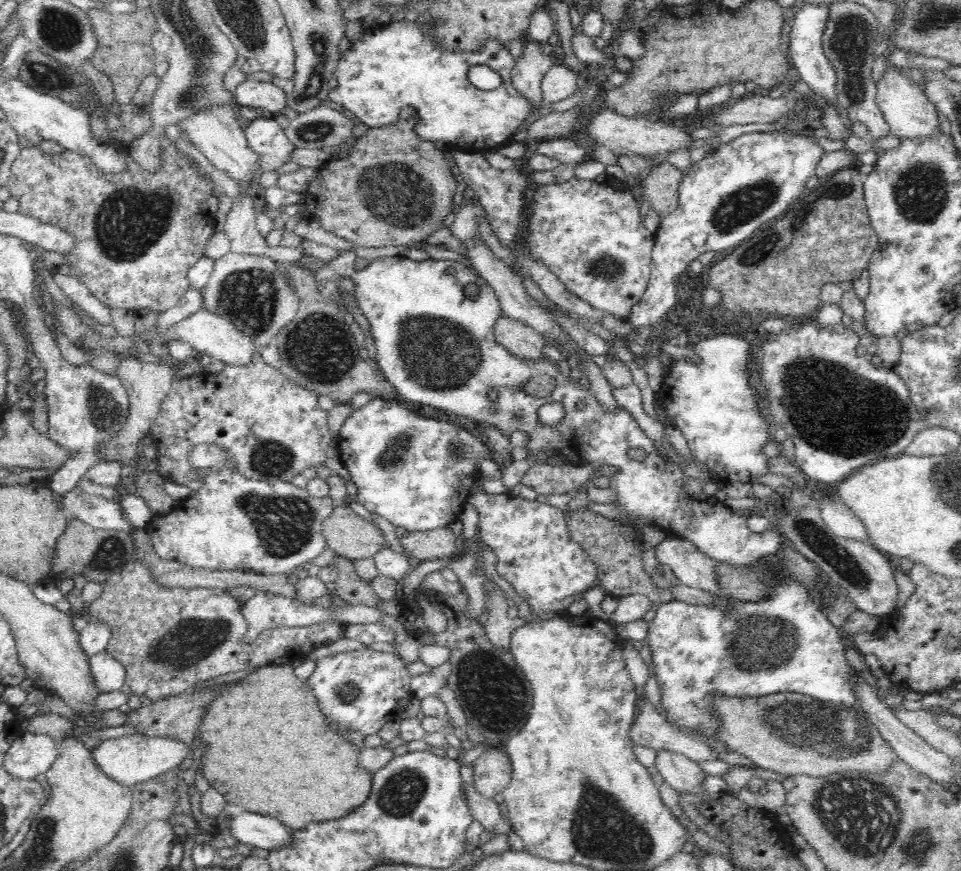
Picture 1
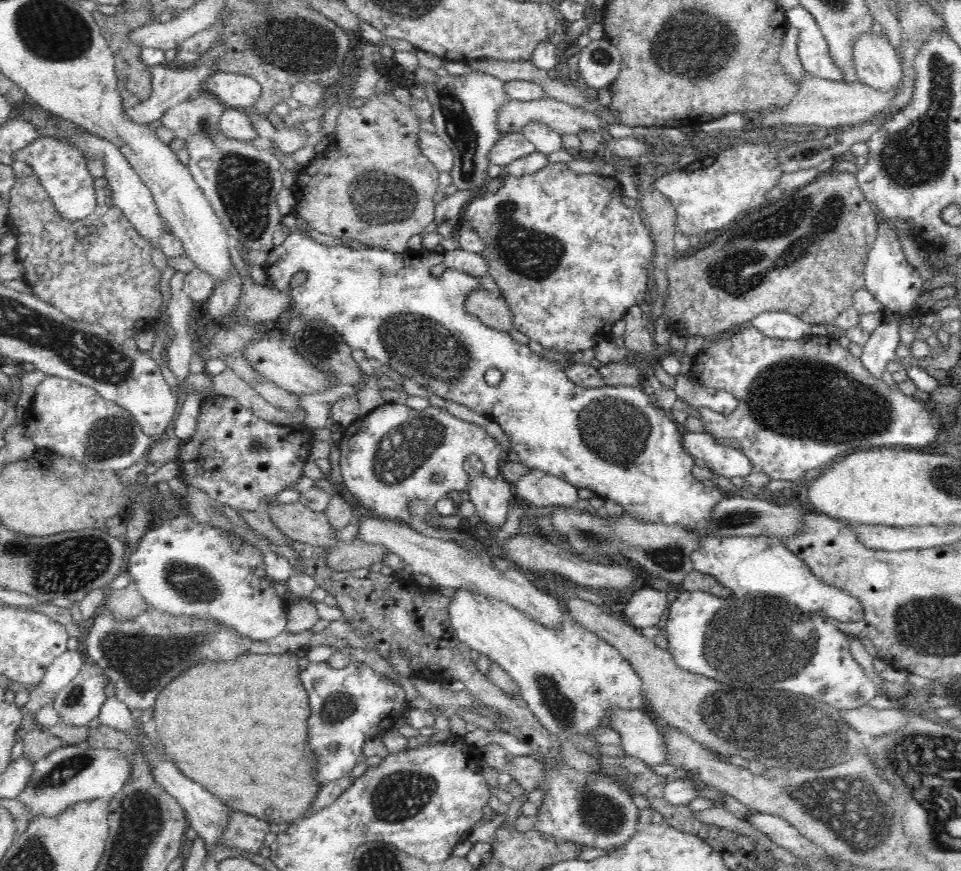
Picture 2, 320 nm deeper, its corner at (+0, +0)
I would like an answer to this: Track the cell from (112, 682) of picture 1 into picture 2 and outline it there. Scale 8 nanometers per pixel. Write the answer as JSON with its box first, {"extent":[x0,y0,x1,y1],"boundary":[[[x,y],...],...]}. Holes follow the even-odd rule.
{"extent":[52,660,109,725],"boundary":[[[87,660],[80,673],[56,693],[52,702],[54,709],[66,723],[88,725],[109,700],[106,696],[108,682],[104,670]]]}

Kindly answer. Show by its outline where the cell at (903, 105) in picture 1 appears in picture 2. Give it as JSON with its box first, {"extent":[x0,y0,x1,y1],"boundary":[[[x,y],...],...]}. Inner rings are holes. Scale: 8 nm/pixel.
{"extent":[854,32,904,92],"boundary":[[[870,32],[854,44],[854,65],[863,84],[878,92],[897,92],[904,80],[900,55],[886,38]]]}

